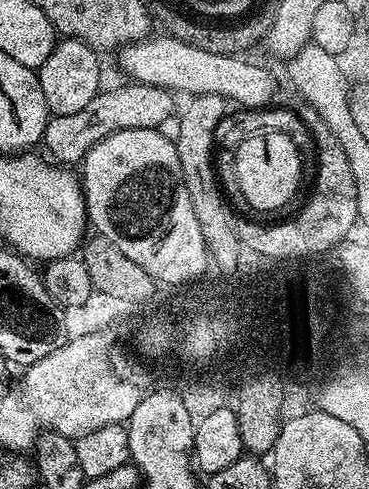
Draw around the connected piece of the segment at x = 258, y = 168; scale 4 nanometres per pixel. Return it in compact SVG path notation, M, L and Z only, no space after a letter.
M259 131L237 142L234 153L234 177L242 197L254 209L270 213L282 209L298 193L302 181L300 150L284 131Z

